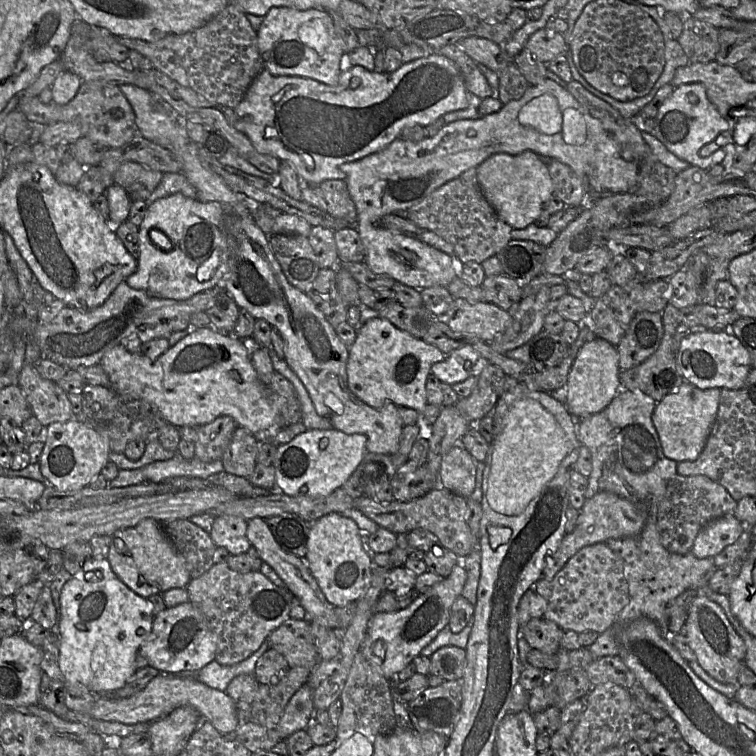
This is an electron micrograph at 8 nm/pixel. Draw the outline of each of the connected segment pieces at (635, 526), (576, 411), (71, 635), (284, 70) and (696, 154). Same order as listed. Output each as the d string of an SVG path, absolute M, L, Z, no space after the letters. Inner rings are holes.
M600 492L590 499L586 499L575 529L566 534L556 553L546 564L542 577L551 580L565 566L569 559L580 549L597 543L606 543L609 540L633 537L638 535L644 526L644 514L641 508L633 501L610 492Z
M602 338L586 342L580 349L568 374L566 406L568 412L583 419L603 411L621 388L617 348Z
M107 558L89 560L83 567L83 570L77 572L64 585L60 596L60 646L59 646L59 666L65 679L72 685L83 685L93 694L111 694L117 689L123 687L128 679L136 672L135 658L139 648L150 636L153 627L154 615L153 607L147 598L144 598L131 590L112 570ZM98 570L101 572L99 580L87 580L85 573L87 571Z
M273 7L263 18L257 32L258 50L263 67L272 75L309 78L328 86L336 86L341 72L353 67L346 63L348 54L344 42L326 11Z
M688 83L675 87L671 96L660 106L655 118L654 136L680 159L692 166L707 170L714 165L723 163L727 149L729 149L727 146L738 146L742 140L744 143L747 142L747 138L753 132L752 124L748 118L745 122L740 123L729 123L719 113L708 99L706 88L702 83ZM742 130L746 131L745 136L739 135ZM730 131L732 134L737 132L734 137L737 143L729 142ZM713 142L719 147L710 155L702 157L700 150Z

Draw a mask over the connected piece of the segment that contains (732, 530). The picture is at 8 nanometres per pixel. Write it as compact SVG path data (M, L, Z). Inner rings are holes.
M734 514L715 519L698 533L691 553L699 559L713 558L734 543L746 528Z

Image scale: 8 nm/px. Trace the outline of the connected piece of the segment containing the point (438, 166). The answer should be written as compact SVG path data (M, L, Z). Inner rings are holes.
M546 78L537 85L530 85L520 99L504 104L497 112L478 119L448 123L435 136L426 137L418 142L405 140L400 136L373 154L341 165L342 171L346 174L345 181L349 193L356 206L356 228L365 248L364 262L373 272L390 275L396 281L418 289L435 285L447 287L455 277L461 278L463 262L457 257L451 257L418 238L387 229L381 226L379 221L385 215L406 212L440 186L471 168L477 168L493 154L516 155L524 151L533 151L538 155L567 164L578 175L586 178L589 194L610 195L631 192L636 190L639 184L639 165L634 161L623 159L618 144L604 130L601 122L593 118L566 88Z

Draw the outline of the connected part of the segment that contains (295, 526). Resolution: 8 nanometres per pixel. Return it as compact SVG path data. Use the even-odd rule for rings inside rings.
M295 514L273 515L264 520L285 552L305 560L310 523Z

